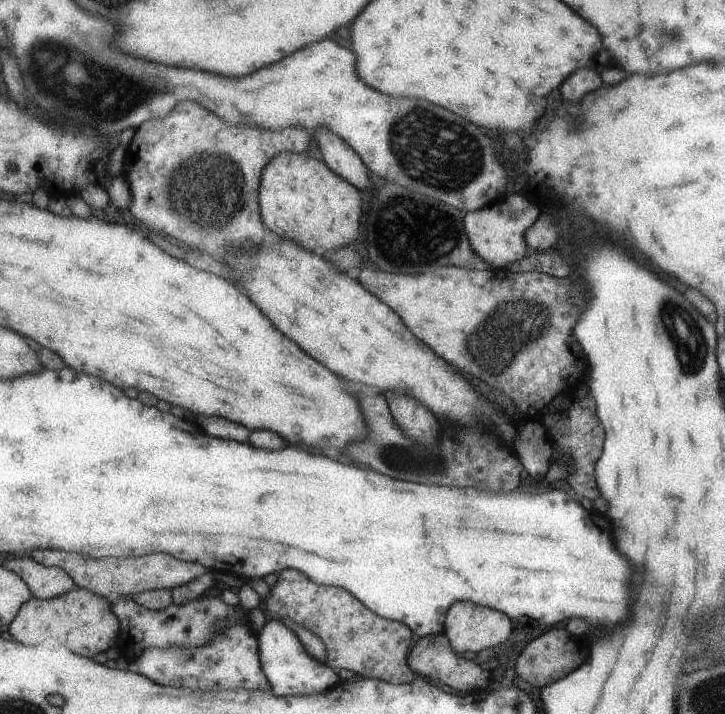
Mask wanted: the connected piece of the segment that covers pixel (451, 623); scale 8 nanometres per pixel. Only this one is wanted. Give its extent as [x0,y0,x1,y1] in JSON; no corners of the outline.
[442,602,513,654]

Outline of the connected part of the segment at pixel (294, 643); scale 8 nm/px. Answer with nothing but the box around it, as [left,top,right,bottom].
[257,618,338,697]

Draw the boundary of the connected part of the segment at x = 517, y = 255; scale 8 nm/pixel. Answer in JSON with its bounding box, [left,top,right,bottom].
[464,196,540,269]

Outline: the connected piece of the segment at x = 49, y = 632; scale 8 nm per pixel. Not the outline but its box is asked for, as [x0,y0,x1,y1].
[7,584,119,658]

